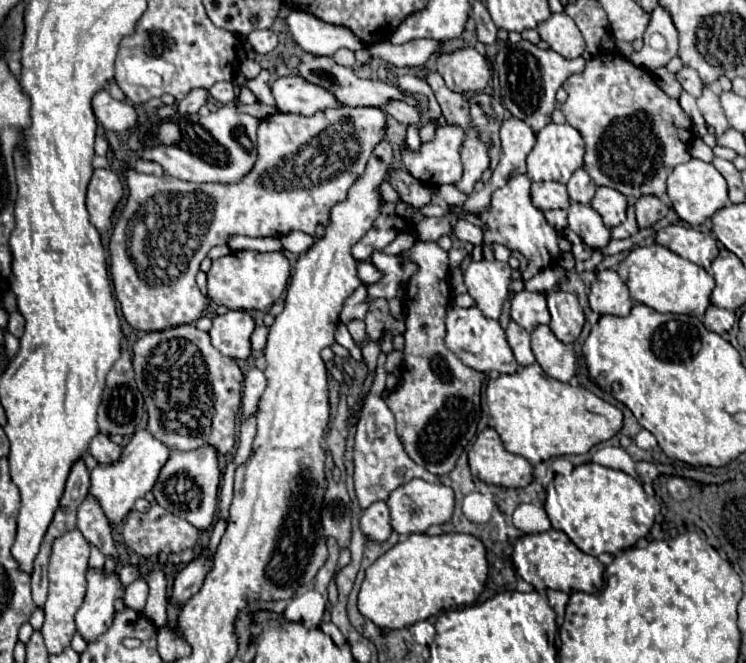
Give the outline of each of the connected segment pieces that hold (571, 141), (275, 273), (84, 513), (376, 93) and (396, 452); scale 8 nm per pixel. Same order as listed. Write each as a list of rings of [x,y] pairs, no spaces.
[[[547,124],[537,132],[537,144],[533,146],[531,154],[527,156],[527,176],[533,182],[539,180],[557,180],[561,184],[567,184],[571,174],[579,168],[583,168],[583,154],[585,144],[581,134],[569,126],[569,124]]]
[[[231,252],[213,260],[207,272],[209,298],[231,310],[267,310],[283,294],[289,280],[289,262],[281,252]]]
[[[89,496],[77,512],[77,528],[83,532],[83,536],[99,548],[99,552],[105,558],[115,558],[117,560],[117,570],[115,574],[119,574],[121,570],[121,560],[119,560],[119,552],[115,548],[113,536],[111,536],[111,526],[103,514],[103,510],[99,508],[99,504]]]
[[[315,56],[311,60],[305,60],[297,66],[297,72],[307,78],[309,82],[315,82],[319,86],[327,86],[327,90],[331,90],[339,102],[343,102],[345,106],[383,106],[383,102],[387,102],[387,98],[401,98],[413,106],[417,106],[417,102],[411,98],[411,96],[403,96],[399,92],[399,88],[395,86],[389,86],[381,80],[361,80],[355,76],[355,72],[347,66],[339,66],[333,58],[327,58],[327,56]]]
[[[385,354],[379,356],[379,364],[377,364],[377,376],[375,382],[371,386],[371,394],[367,396],[363,410],[361,410],[361,418],[357,424],[357,432],[355,432],[355,452],[353,452],[353,462],[355,462],[355,494],[359,500],[359,506],[365,510],[371,504],[385,500],[387,494],[391,490],[395,490],[397,486],[413,480],[413,478],[423,478],[427,482],[439,482],[439,478],[427,470],[423,470],[421,466],[415,466],[415,462],[407,456],[397,432],[395,432],[395,418],[391,414],[391,410],[387,410],[385,400],[381,398],[383,386],[385,386],[385,376],[387,372],[383,370],[385,364]]]

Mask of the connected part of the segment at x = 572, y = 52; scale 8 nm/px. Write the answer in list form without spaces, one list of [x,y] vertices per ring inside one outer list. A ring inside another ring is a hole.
[[[563,12],[563,14],[551,14],[549,20],[541,22],[537,26],[537,32],[541,40],[549,44],[551,50],[561,54],[563,58],[579,58],[585,50],[585,40],[577,28],[577,24]]]

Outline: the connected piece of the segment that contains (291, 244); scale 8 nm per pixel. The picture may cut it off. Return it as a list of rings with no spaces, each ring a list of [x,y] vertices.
[[[291,232],[291,234],[281,238],[283,248],[293,252],[293,254],[305,254],[313,246],[313,242],[315,242],[313,236],[305,234],[305,232]]]

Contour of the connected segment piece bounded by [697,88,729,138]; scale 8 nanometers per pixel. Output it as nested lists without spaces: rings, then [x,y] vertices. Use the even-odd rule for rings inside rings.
[[[703,88],[703,94],[697,98],[697,106],[705,118],[705,124],[709,128],[713,128],[715,138],[719,138],[729,128],[727,118],[723,114],[723,108],[719,104],[719,94],[715,94],[711,88]]]

